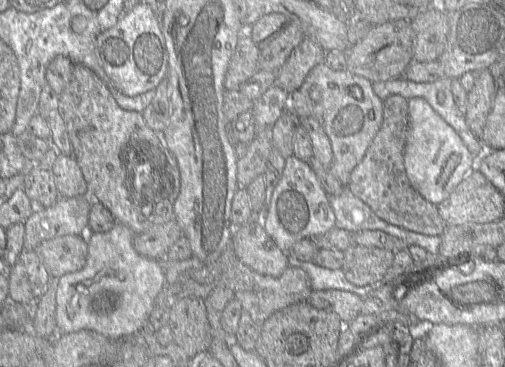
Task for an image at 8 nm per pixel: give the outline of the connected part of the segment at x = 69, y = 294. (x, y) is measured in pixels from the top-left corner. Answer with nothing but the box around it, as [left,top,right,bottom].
[55,223,165,339]

